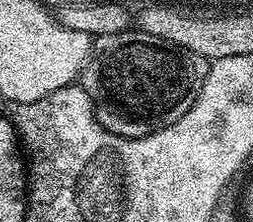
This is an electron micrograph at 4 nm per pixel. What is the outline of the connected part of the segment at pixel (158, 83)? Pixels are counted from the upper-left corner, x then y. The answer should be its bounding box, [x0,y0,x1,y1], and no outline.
[79,32,210,138]

